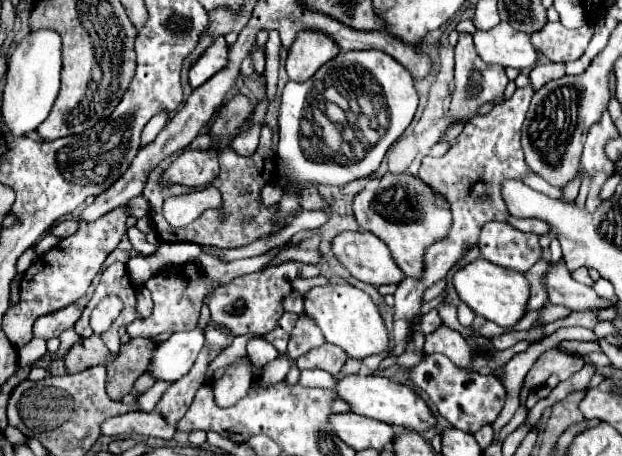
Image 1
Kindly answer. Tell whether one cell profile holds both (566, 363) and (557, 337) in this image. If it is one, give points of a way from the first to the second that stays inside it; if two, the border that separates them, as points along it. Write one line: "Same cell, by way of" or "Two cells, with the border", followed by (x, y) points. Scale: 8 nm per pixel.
Two cells, with the border (523, 388), (525, 378), (529, 370), (535, 365), (535, 362), (545, 352), (558, 349)

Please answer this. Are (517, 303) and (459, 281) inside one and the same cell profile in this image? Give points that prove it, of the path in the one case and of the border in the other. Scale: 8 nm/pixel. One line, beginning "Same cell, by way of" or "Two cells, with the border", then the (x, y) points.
Same cell, by way of (505, 308)

